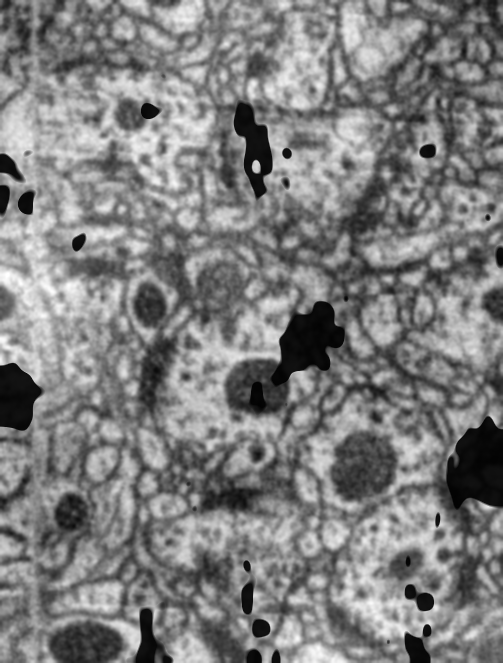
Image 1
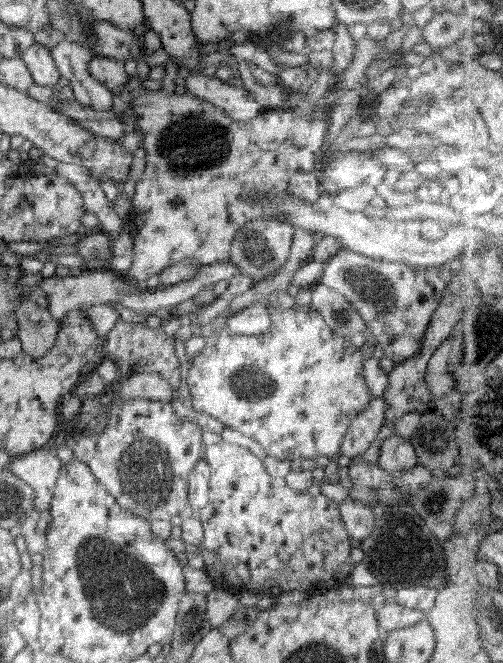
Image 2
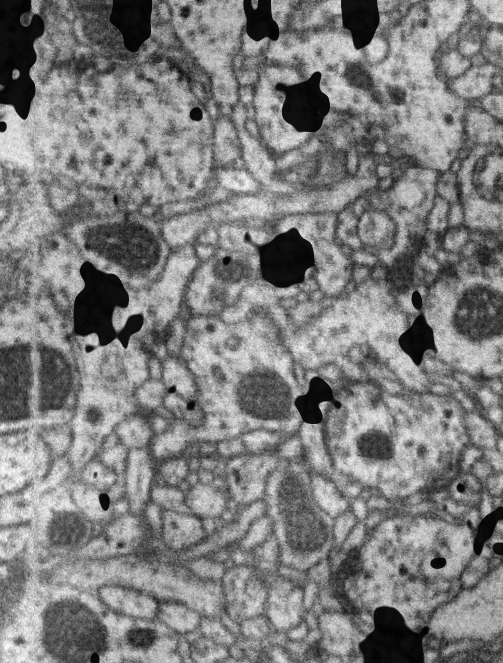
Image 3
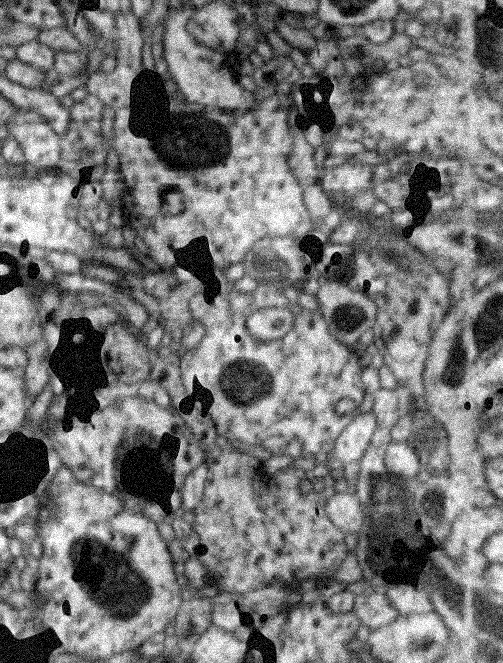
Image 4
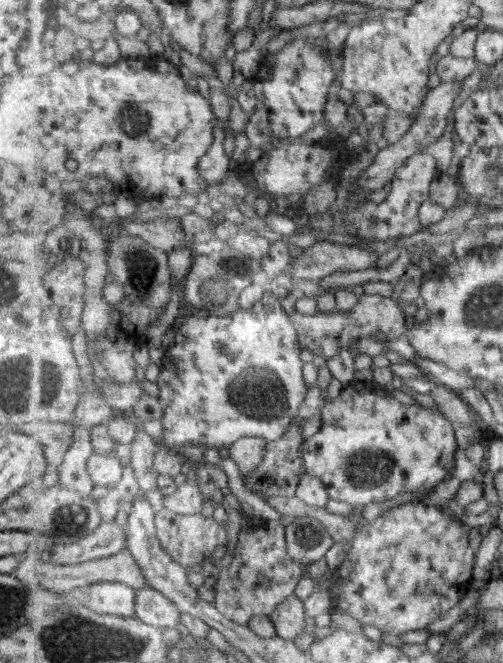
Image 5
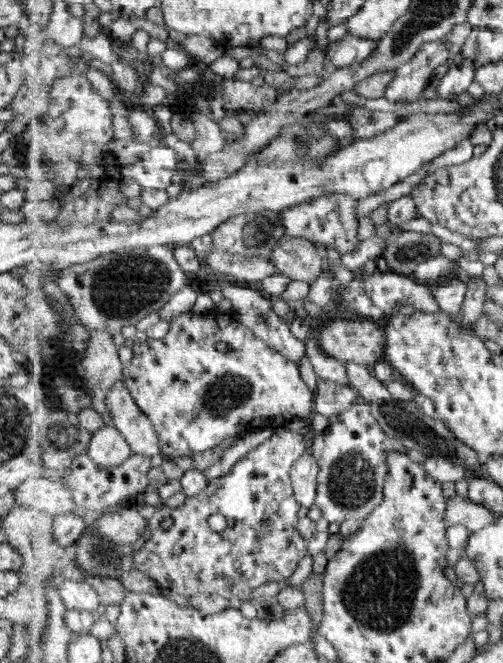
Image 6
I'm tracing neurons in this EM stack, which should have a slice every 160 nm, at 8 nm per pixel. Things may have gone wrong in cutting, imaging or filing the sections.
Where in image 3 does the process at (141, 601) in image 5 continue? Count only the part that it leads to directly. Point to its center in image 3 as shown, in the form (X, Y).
(180, 618)

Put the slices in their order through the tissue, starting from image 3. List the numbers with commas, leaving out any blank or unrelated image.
3, 5, 1, 4, 2, 6

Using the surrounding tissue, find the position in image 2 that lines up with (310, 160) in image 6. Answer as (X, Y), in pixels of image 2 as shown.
(192, 160)

